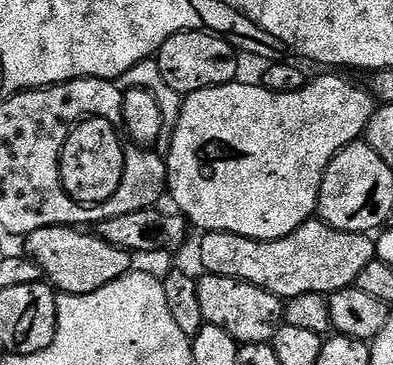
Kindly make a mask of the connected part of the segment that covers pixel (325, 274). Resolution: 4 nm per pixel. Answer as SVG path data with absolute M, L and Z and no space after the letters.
M318 217L311 218L310 222L300 225L282 239L249 239L227 231L208 231L201 238L198 259L202 262L201 270L205 274L251 283L260 289L271 291L283 301L295 299L304 293L320 293L329 297L340 289L353 287L357 284L364 265L368 265L376 257L376 243L369 234L341 231L335 227L329 227Z

